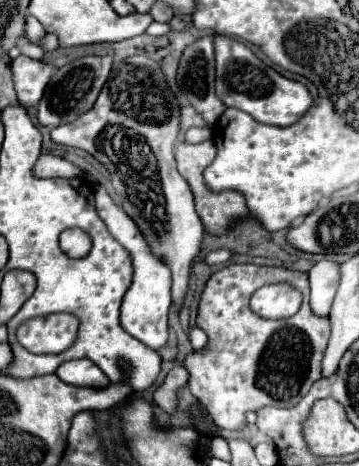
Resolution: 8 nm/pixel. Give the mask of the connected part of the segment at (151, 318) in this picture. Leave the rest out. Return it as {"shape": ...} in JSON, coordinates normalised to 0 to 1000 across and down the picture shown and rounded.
{"shape":[[[273,399],[267,403],[267,451],[273,464],[301,485],[306,502],[362,541],[368,567],[373,567],[373,601],[357,627],[345,631],[340,657],[334,657],[334,695],[340,704],[384,725],[396,738],[407,738],[423,751],[446,751],[462,742],[468,730],[468,665],[474,665],[474,579],[462,579],[462,567],[451,567],[412,532],[407,515],[396,515],[396,502],[384,489],[373,489],[373,476],[340,455],[329,438],[312,433],[301,412]]]}

